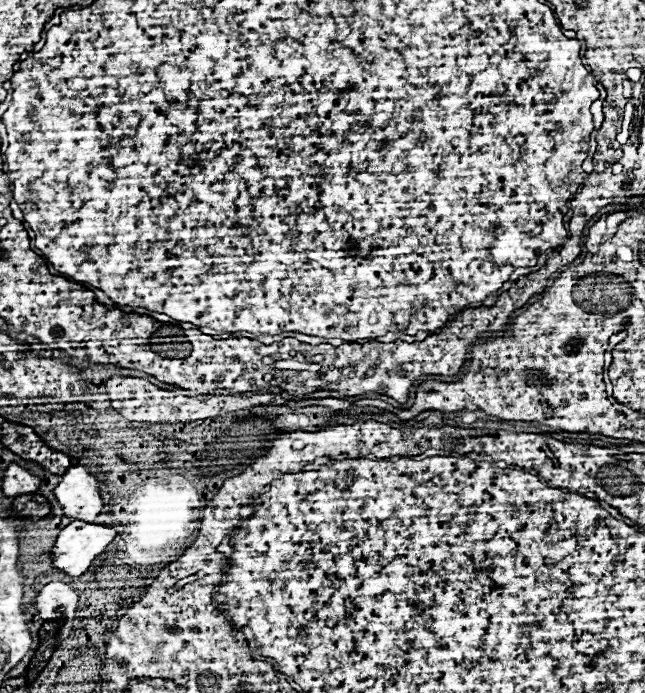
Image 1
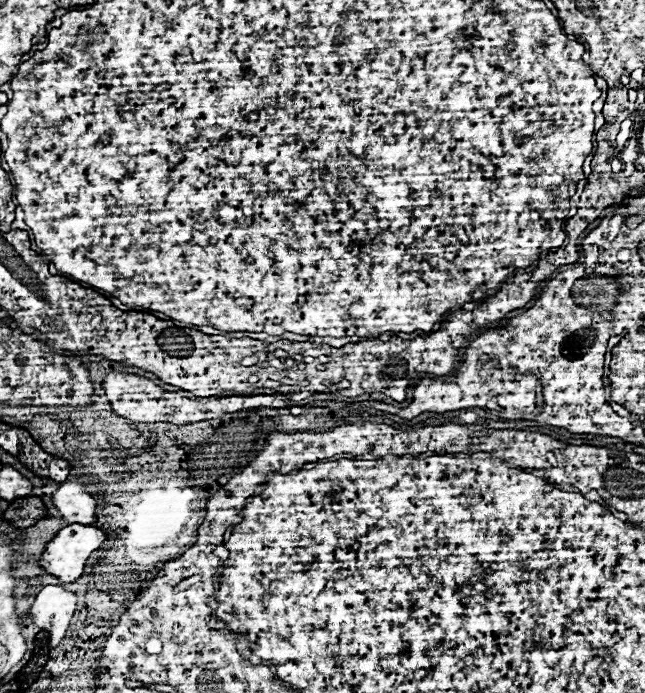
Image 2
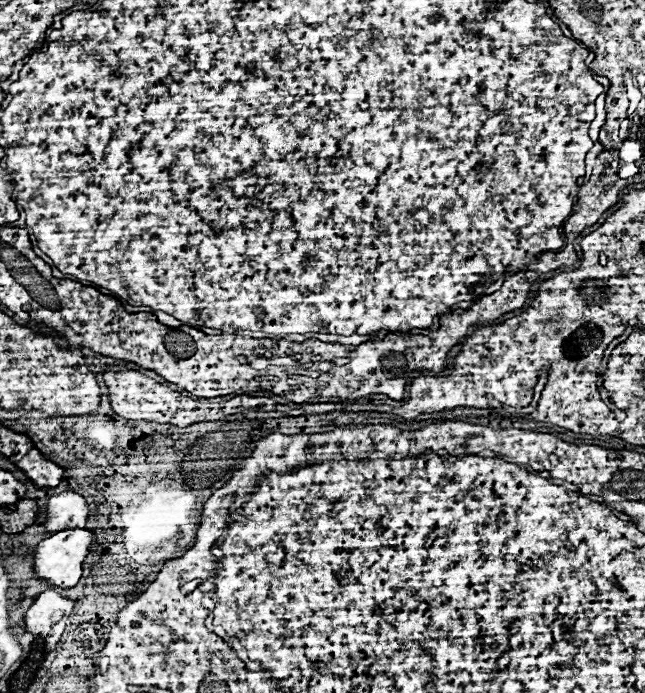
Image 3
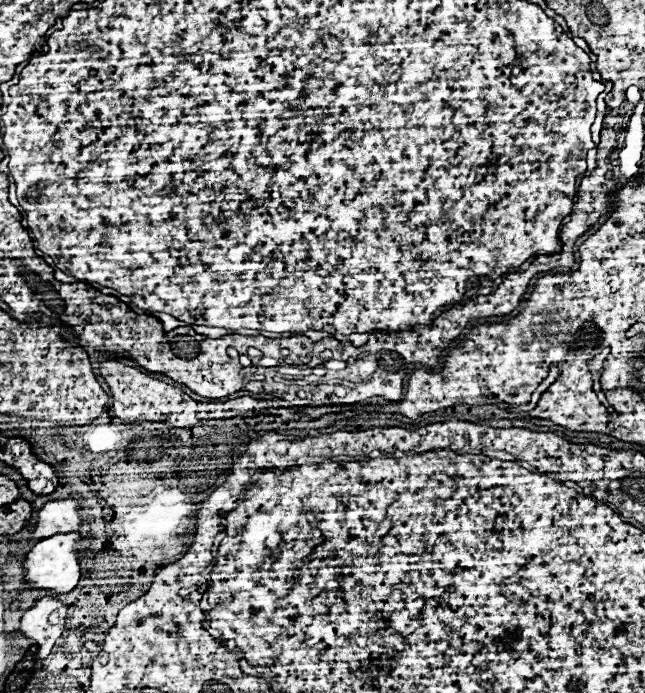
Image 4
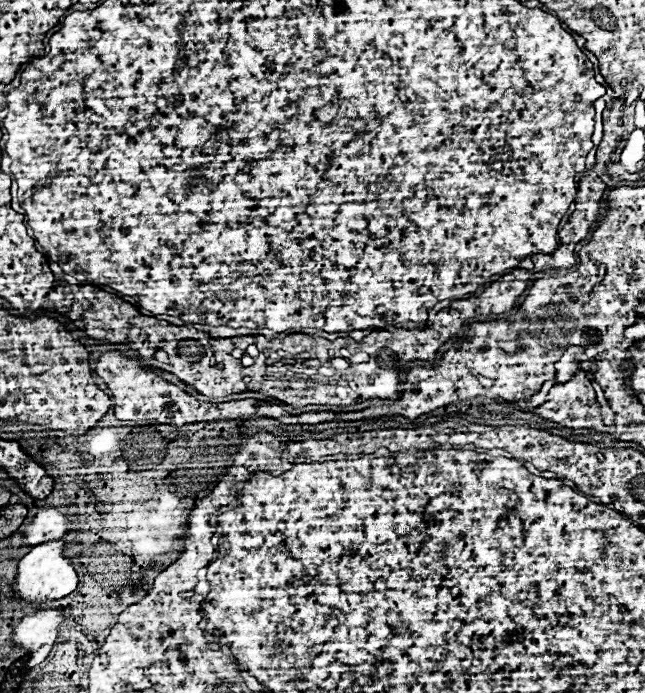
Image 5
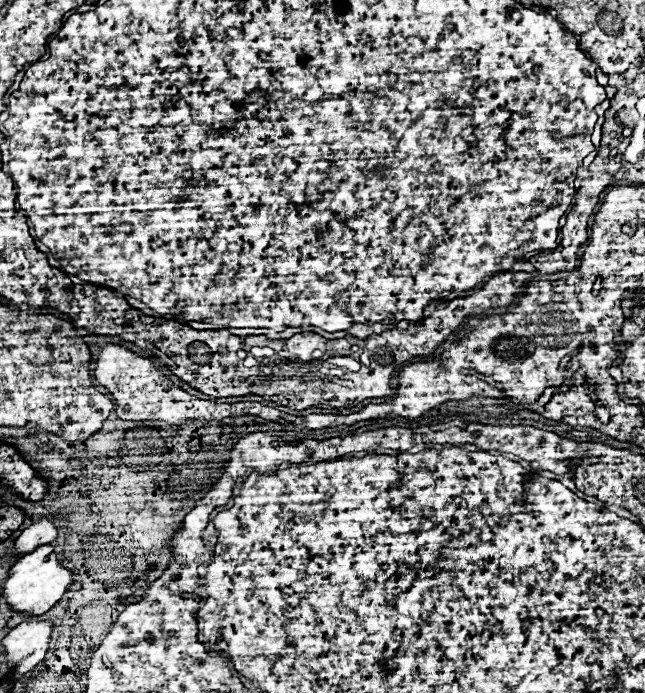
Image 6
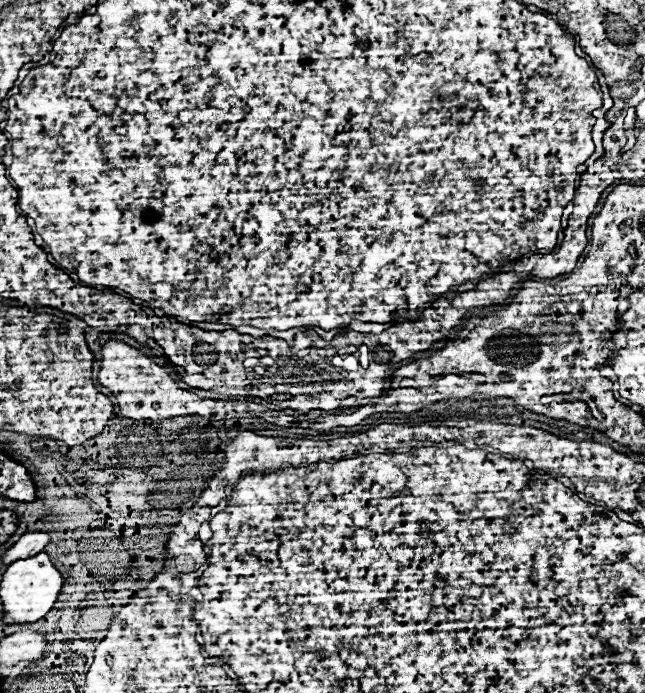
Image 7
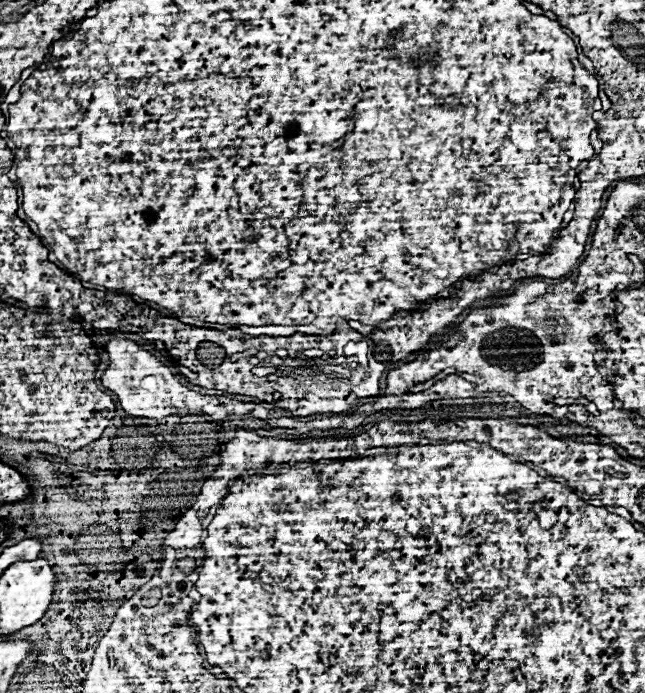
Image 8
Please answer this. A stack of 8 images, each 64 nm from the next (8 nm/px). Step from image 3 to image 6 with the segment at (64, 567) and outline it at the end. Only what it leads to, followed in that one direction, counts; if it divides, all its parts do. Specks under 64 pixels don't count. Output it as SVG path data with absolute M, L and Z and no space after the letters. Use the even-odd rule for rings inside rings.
M44 544L36 548L32 554L26 554L14 562L4 582L4 598L14 612L22 612L24 616L42 616L62 598L64 592L68 592L70 584L72 572L58 564L52 546Z

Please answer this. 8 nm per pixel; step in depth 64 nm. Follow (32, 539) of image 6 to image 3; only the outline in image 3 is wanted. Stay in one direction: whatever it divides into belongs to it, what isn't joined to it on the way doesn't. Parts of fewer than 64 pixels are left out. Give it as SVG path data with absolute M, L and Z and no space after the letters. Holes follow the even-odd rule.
M62 492L52 496L46 506L46 532L60 532L60 528L84 528L88 518L88 504L76 492Z

